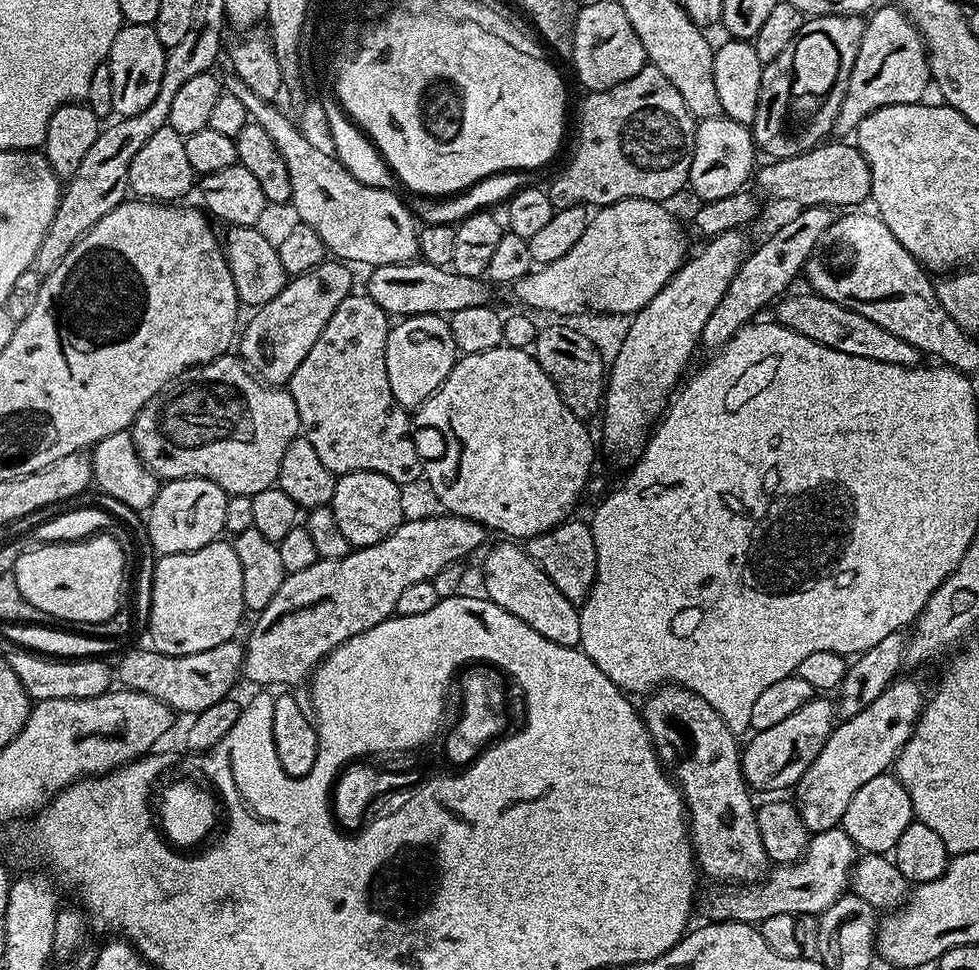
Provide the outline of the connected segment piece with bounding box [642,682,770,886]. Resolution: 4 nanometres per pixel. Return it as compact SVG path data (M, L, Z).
M671 682L657 687L642 704L642 719L652 735L652 742L656 746L656 755L665 765L670 766L671 775L674 777L680 793L684 795L684 806L688 817L688 831L692 837L692 850L696 863L706 875L716 882L723 882L728 886L741 884L755 884L758 880L765 879L770 868L770 861L766 854L766 846L762 846L762 834L758 834L756 821L757 805L752 804L753 793L744 781L740 769L741 745L736 745L737 733L726 726L726 722L698 694L689 688L682 688Z

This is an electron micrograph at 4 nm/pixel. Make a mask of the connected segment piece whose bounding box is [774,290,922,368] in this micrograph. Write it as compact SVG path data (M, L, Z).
M811 290L803 291L797 296L785 294L775 301L775 323L842 354L854 354L858 358L874 358L874 362L890 362L907 368L915 368L921 363L922 353L914 346L910 346L910 342L898 338L898 334L882 330L878 322L870 322L870 318L862 318L862 314L846 306L838 306L838 302L830 302L830 298L817 296Z

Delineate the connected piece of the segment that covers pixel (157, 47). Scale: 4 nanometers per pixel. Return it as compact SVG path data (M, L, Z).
M125 23L114 38L106 61L110 82L114 82L112 111L117 117L133 116L150 106L161 85L166 49L158 42L158 34L151 24Z

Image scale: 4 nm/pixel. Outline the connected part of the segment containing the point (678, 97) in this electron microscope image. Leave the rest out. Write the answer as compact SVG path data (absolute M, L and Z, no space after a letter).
M646 66L634 74L634 78L626 78L626 82L618 82L618 86L610 86L601 92L588 92L585 100L580 104L580 125L576 128L576 149L568 160L568 165L556 176L552 185L547 185L546 191L550 202L557 210L562 208L575 208L577 206L603 206L613 204L619 200L654 200L657 202L668 202L671 196L676 196L680 191L685 191L690 174L690 162L694 154L694 138L696 137L697 117L692 115L686 106L682 94L674 88L674 83L666 78L662 71L653 66Z

